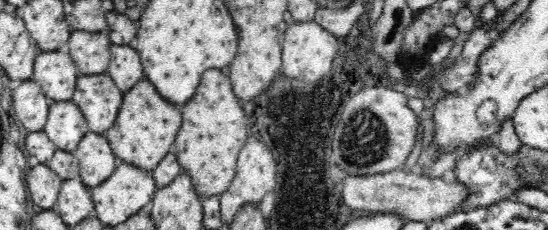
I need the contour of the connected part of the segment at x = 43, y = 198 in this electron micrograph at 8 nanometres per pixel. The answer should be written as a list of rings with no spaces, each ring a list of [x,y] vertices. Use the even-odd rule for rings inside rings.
[[[34,163],[26,175],[26,185],[30,199],[42,210],[51,210],[56,204],[63,179],[58,177],[46,164]]]

